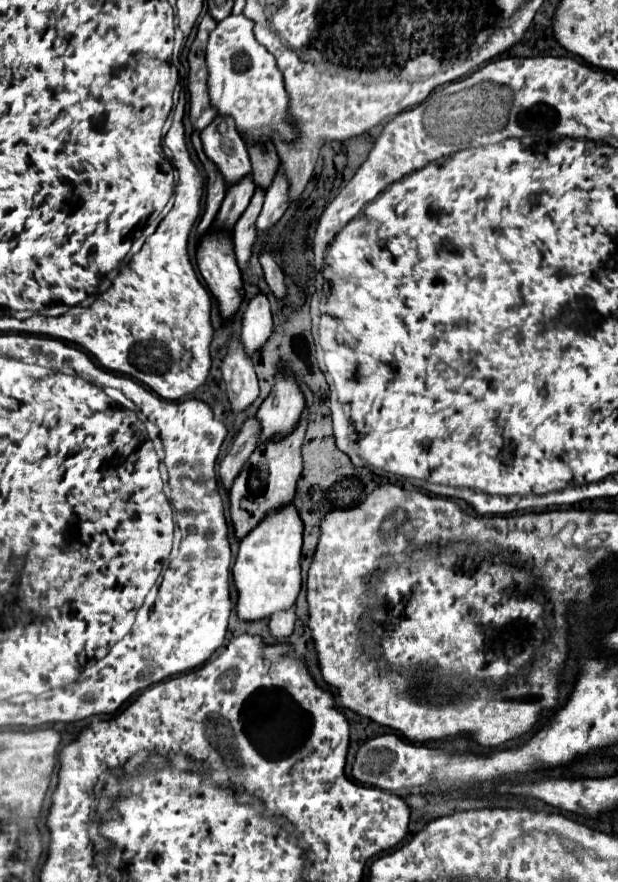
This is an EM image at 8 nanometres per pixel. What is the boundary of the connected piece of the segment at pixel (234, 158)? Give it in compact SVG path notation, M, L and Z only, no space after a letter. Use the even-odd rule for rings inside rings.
M215 118L207 130L201 134L205 156L217 166L227 188L239 182L243 176L251 172L251 162L247 148L239 134L235 134L235 126L231 126L231 118Z

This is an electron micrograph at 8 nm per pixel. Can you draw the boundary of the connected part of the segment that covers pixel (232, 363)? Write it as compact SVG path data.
M231 338L229 352L223 360L223 380L227 384L227 398L231 410L243 412L247 410L259 396L257 376L251 364L251 358L243 350L243 342L239 338Z

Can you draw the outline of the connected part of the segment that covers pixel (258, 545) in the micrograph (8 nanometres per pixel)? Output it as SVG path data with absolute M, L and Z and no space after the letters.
M287 506L283 514L267 518L263 526L257 526L247 538L243 538L235 566L233 584L237 590L237 618L243 622L269 620L273 614L289 610L301 590L301 544L303 544L303 524L297 518L295 506Z

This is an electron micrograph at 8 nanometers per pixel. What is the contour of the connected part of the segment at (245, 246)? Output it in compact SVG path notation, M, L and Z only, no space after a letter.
M255 192L251 198L251 204L243 212L243 218L235 224L235 234L233 234L233 250L235 250L235 260L241 272L247 270L249 258L251 258L251 248L255 242L255 218L259 216L259 210L263 206L263 194Z

